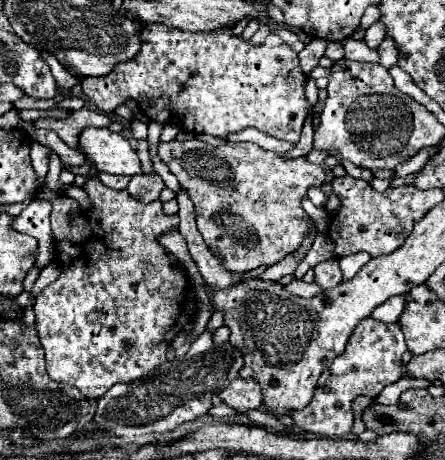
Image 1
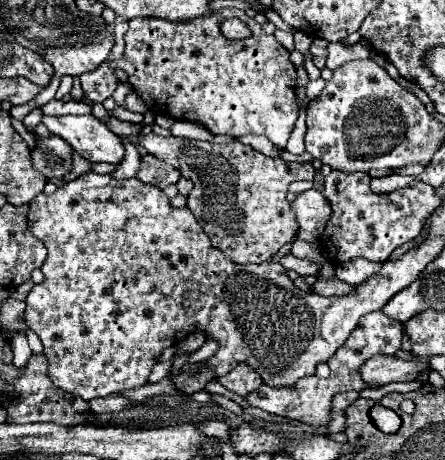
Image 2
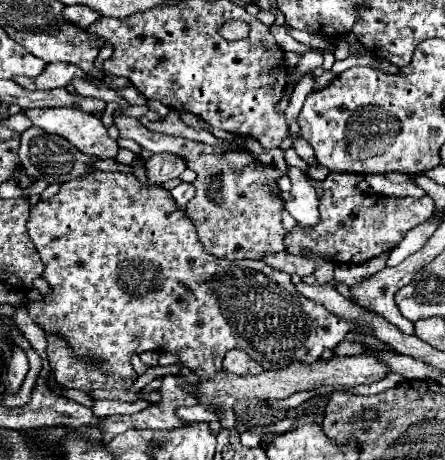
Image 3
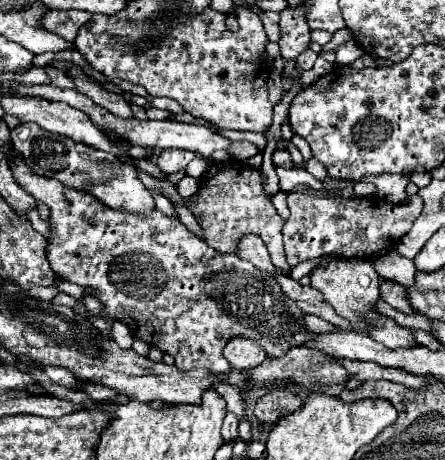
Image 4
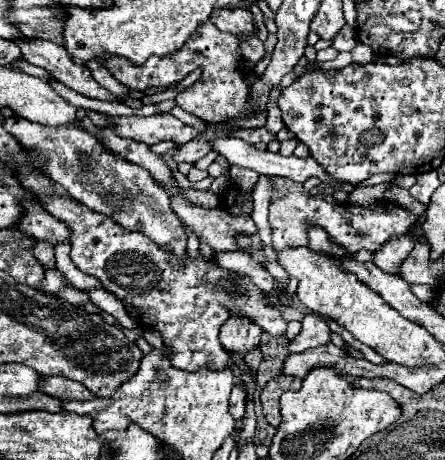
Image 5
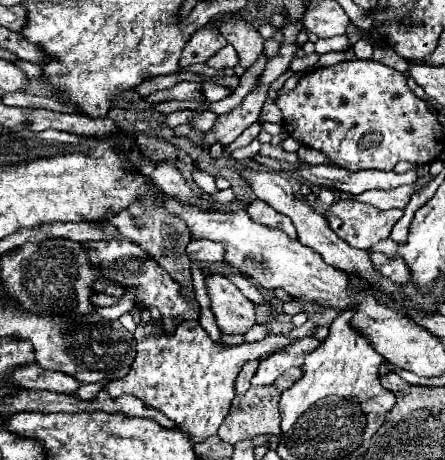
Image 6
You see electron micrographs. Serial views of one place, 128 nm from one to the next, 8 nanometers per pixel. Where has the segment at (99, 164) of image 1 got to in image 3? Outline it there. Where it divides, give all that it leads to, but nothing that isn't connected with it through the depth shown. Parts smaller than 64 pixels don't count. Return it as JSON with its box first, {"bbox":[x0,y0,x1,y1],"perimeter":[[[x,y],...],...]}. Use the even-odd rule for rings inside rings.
{"bbox":[24,108,118,158],"perimeter":[[[30,108],[24,114],[34,126],[40,126],[48,134],[68,138],[80,152],[96,158],[114,158],[118,144],[102,126],[100,118],[88,112],[76,112],[74,108]]]}

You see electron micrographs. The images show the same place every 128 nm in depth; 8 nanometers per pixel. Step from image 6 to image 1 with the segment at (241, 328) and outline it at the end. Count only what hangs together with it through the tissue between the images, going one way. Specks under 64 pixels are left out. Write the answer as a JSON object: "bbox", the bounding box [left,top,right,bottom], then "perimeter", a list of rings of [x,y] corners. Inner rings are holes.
{"bbox":[218,378,262,412],"perimeter":[[[234,378],[218,396],[238,412],[246,412],[262,404],[262,388],[256,380]]]}

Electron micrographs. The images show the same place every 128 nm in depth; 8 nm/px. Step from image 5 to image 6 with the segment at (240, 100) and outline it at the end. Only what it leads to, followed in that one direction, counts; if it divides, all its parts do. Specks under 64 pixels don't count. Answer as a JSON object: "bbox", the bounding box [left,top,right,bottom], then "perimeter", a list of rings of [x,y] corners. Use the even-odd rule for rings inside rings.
{"bbox":[180,28,228,68],"perimeter":[[[214,28],[196,30],[194,36],[184,46],[184,52],[180,58],[180,68],[186,68],[186,66],[198,64],[198,62],[206,62],[210,56],[214,56],[226,44],[228,44],[226,38]]]}

